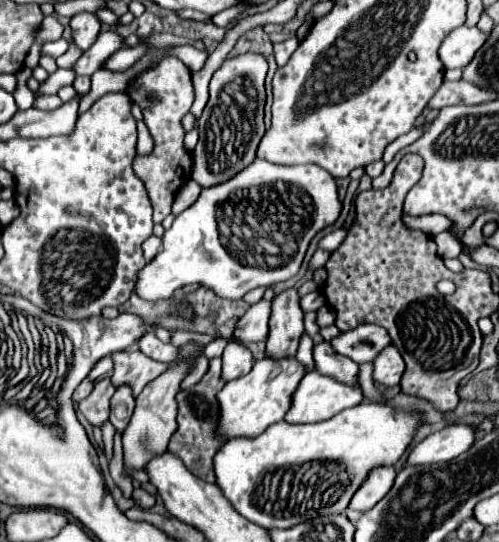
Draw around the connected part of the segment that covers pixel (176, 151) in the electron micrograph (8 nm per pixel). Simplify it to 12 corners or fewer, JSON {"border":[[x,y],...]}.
{"border":[[161,60],[129,88],[155,144],[135,158],[153,222],[191,178],[191,72]]}

